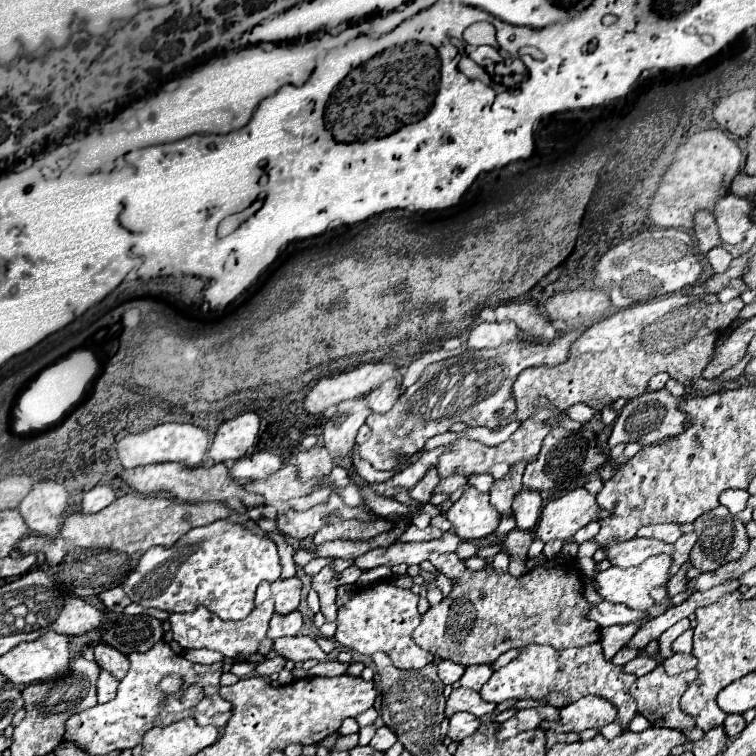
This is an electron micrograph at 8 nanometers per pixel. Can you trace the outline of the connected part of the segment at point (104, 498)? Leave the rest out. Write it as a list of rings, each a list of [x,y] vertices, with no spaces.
[[[95,486],[93,490],[89,490],[83,496],[81,508],[83,508],[83,512],[93,514],[93,512],[99,512],[105,506],[109,506],[113,500],[115,500],[115,492],[109,486]]]

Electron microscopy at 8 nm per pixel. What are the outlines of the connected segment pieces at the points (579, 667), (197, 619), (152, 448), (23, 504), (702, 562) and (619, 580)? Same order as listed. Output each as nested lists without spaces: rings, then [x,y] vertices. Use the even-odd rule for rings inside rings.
[[[599,642],[583,648],[567,648],[567,650],[529,644],[513,662],[493,672],[493,676],[481,688],[481,696],[487,702],[495,702],[495,704],[509,698],[521,698],[521,700],[537,698],[537,700],[547,700],[547,704],[556,708],[562,708],[583,696],[597,694],[616,706],[617,719],[623,728],[628,730],[631,720],[638,713],[636,702],[630,695],[630,686],[635,680],[637,680],[635,676],[625,674],[623,668],[603,658],[603,648]]]
[[[265,600],[263,604],[255,606],[247,618],[237,622],[225,622],[203,606],[199,606],[195,612],[189,612],[189,614],[171,614],[169,622],[173,630],[173,640],[177,640],[181,648],[209,648],[209,650],[221,652],[225,658],[235,658],[237,654],[257,652],[257,644],[265,638],[269,630],[271,616],[273,616],[273,600]]]
[[[171,422],[171,424],[159,424],[141,434],[127,434],[117,444],[117,456],[123,468],[153,464],[153,462],[185,462],[187,466],[199,466],[207,452],[207,446],[209,446],[209,436],[203,428],[193,424]]]
[[[39,480],[19,502],[17,510],[25,518],[31,532],[53,538],[65,518],[67,490],[53,480]]]
[[[717,506],[715,510],[699,516],[693,522],[693,526],[695,526],[695,534],[697,534],[697,546],[693,546],[693,550],[691,550],[691,562],[701,572],[711,572],[731,560],[737,560],[749,548],[749,536],[747,536],[745,524],[739,518],[735,518],[733,514],[729,514],[725,510],[725,506]]]
[[[659,554],[659,556],[651,556],[647,558],[643,564],[635,566],[635,568],[619,568],[619,566],[611,566],[605,572],[599,572],[593,580],[597,594],[603,600],[609,600],[613,604],[625,604],[631,610],[647,610],[649,606],[653,606],[653,598],[649,596],[649,592],[655,586],[661,586],[669,580],[669,566],[671,566],[671,558],[667,554]]]

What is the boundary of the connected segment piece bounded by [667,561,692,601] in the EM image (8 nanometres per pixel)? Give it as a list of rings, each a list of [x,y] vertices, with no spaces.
[[[690,561],[684,563],[680,570],[673,577],[670,578],[668,585],[668,600],[672,601],[673,597],[678,593],[684,591],[688,586],[691,579],[686,578],[686,570],[689,566],[692,566]]]

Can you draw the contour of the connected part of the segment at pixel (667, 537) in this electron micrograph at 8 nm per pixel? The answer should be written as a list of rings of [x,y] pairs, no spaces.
[[[655,524],[655,526],[643,526],[637,530],[637,536],[643,538],[657,538],[663,542],[673,544],[679,536],[681,536],[681,528],[679,524]]]

